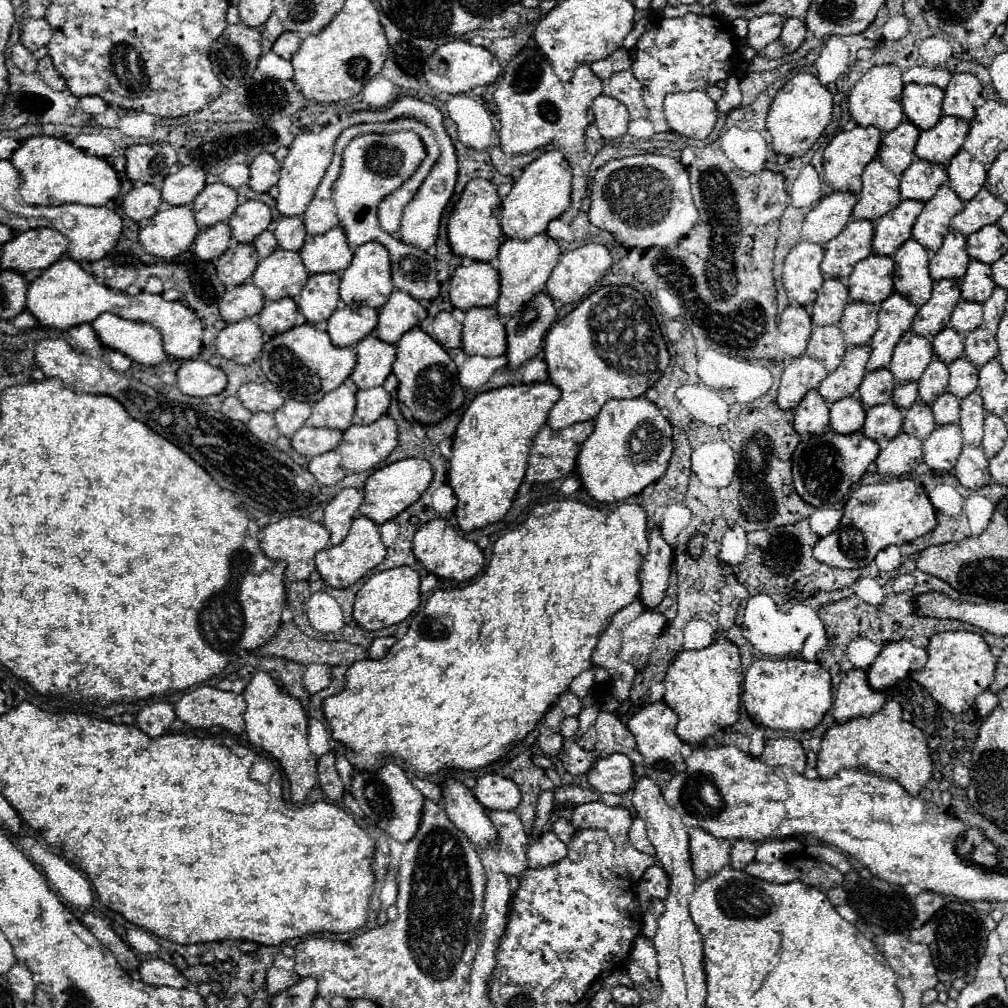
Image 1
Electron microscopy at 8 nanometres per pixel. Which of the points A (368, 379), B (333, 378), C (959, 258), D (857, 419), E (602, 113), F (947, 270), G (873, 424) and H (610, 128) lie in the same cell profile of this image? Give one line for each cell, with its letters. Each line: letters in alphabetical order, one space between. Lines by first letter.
A
B
C F
D
E H
G

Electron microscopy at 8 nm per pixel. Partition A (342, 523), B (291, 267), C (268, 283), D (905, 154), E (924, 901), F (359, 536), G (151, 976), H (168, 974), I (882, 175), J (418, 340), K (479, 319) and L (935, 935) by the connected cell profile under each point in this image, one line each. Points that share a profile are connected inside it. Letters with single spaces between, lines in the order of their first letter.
A
B C
D
E
F
G H
I
J
K
L

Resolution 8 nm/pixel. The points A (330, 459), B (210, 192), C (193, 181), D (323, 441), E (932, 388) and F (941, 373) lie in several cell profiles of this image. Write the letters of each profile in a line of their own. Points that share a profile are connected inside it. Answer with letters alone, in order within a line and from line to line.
A
B
C
D
E F

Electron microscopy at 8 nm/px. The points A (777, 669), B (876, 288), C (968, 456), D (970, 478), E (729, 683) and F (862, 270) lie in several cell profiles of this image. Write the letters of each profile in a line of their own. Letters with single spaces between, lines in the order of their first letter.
A
B F
C D
E

